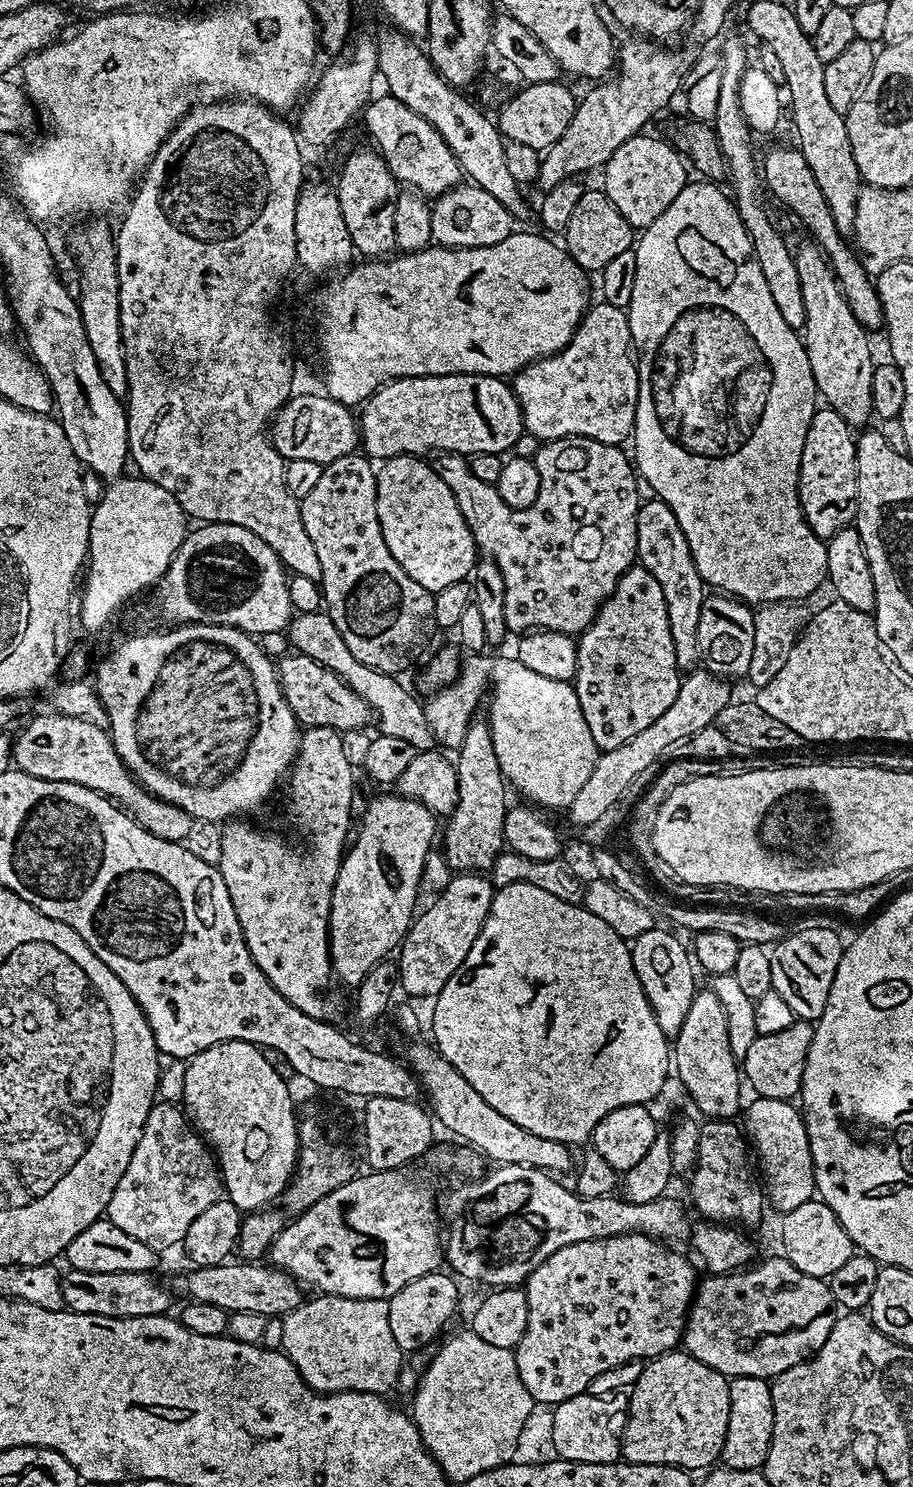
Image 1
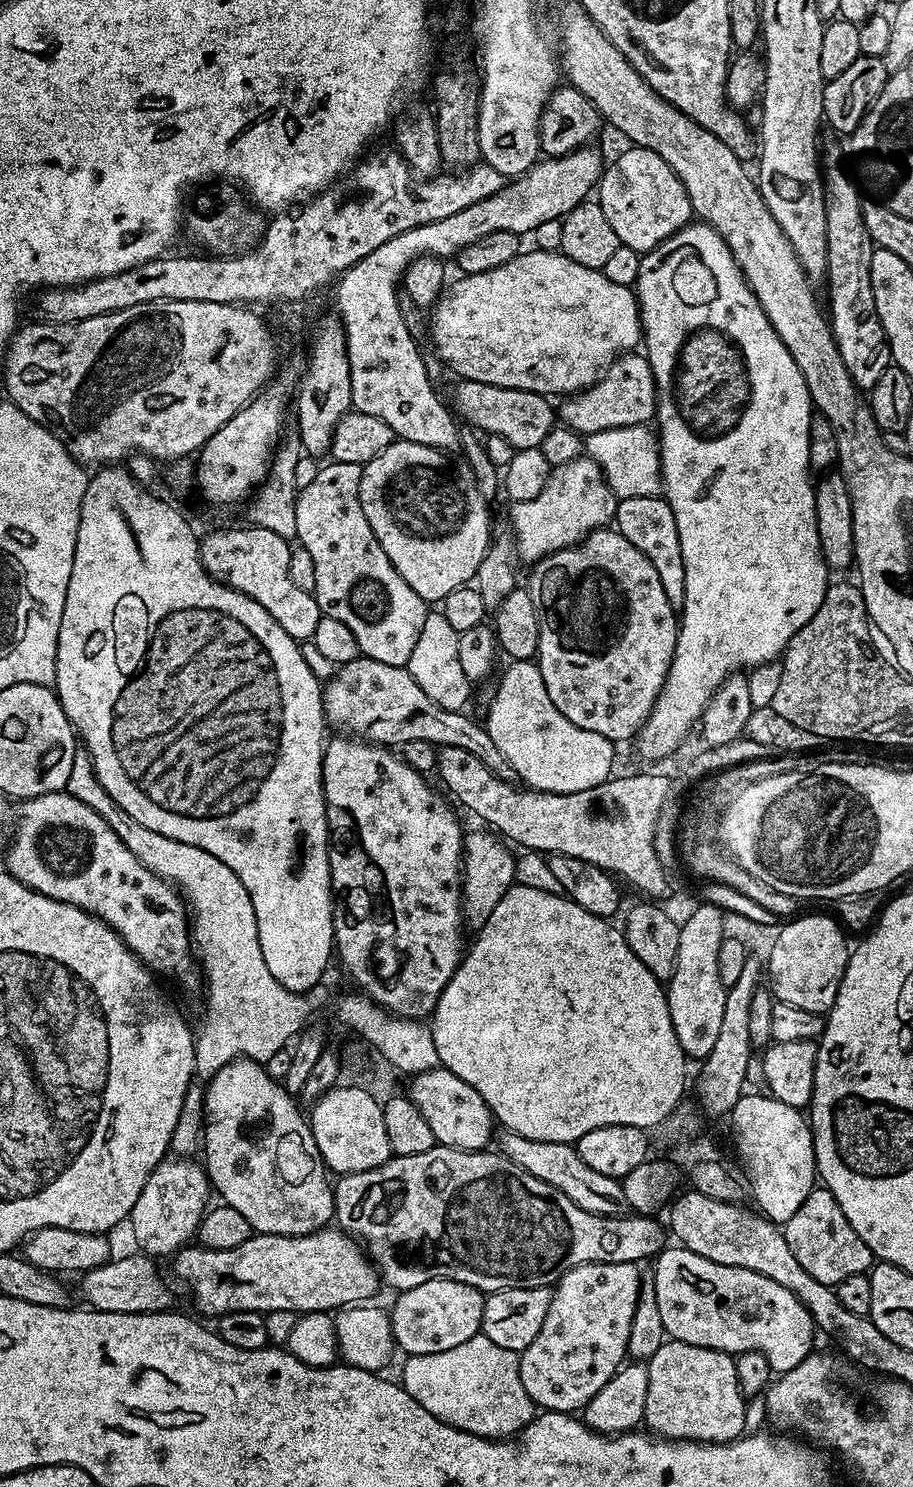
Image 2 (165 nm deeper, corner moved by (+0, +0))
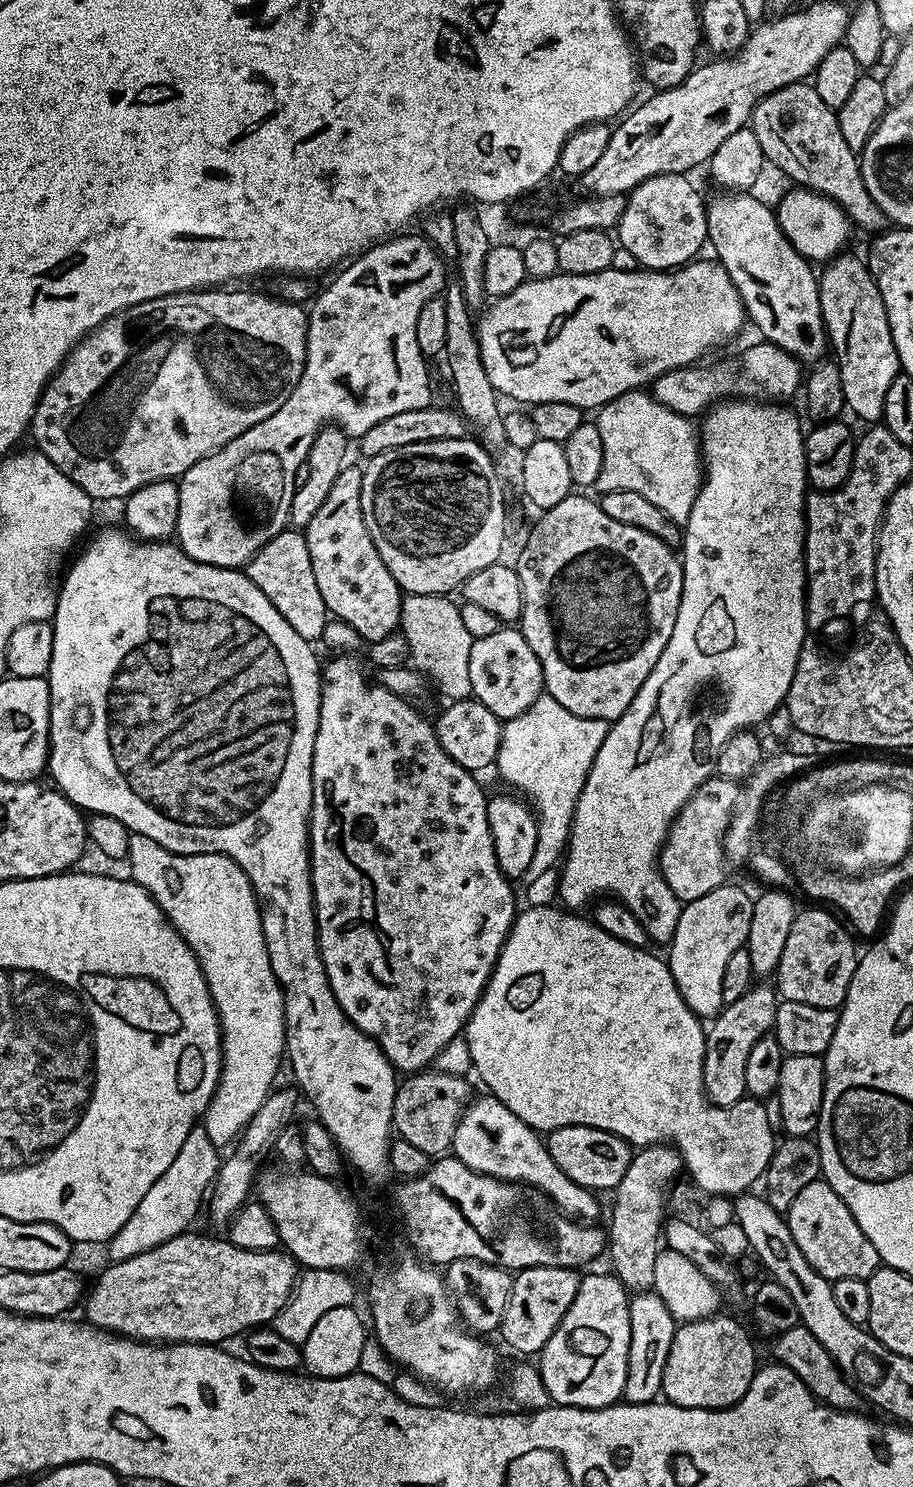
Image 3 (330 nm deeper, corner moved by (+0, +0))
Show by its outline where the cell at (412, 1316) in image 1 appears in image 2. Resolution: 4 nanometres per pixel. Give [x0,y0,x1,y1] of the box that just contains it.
[390,1280,485,1356]

